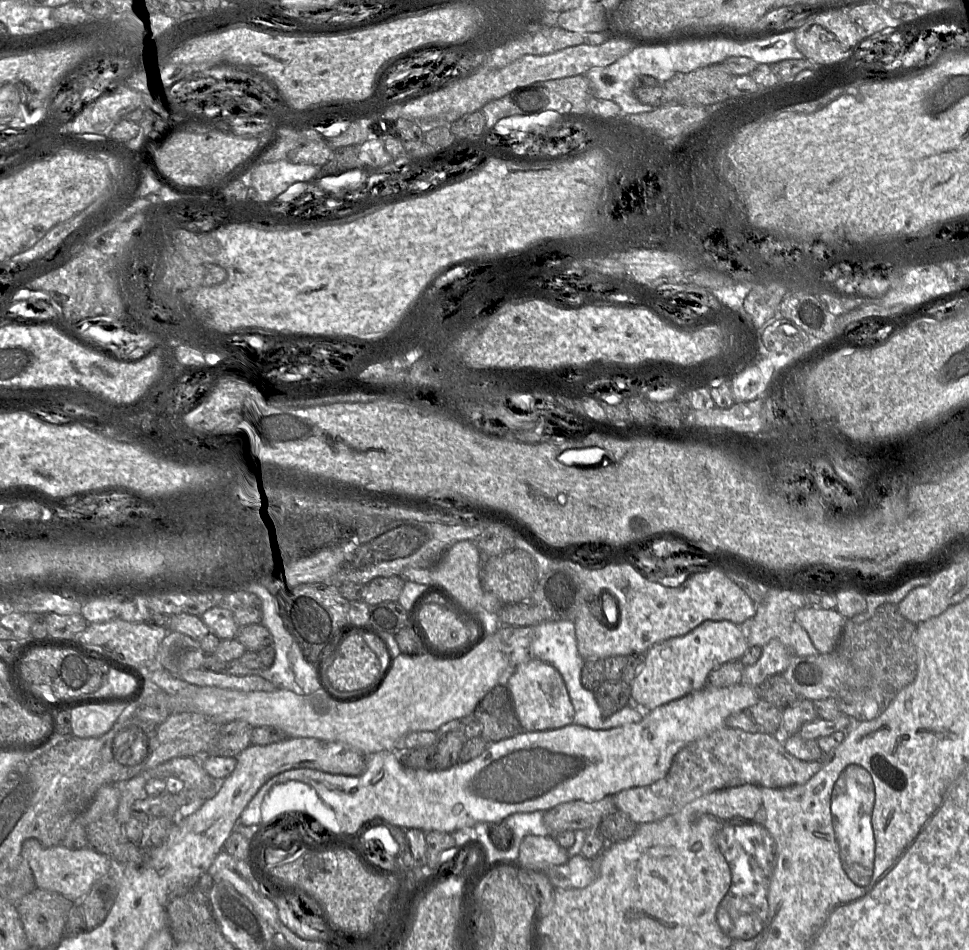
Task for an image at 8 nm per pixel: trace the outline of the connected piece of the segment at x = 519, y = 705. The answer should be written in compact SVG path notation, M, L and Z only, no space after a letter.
M537 658L528 659L518 666L507 687L516 716L524 731L545 731L574 724L574 707L565 682L551 664Z

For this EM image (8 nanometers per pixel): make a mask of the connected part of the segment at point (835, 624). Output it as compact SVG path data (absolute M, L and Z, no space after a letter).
M809 605L795 612L795 621L807 631L817 651L825 654L836 650L847 619L837 609Z

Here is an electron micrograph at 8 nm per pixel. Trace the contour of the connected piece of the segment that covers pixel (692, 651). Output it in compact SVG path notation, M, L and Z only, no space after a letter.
M706 621L686 635L673 637L655 644L645 653L645 661L639 673L630 684L631 697L637 704L649 711L682 698L707 685L709 674L717 667L731 661L740 660L749 648L745 626L730 621Z

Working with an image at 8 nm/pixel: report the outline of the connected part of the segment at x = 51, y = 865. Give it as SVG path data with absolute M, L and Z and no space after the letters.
M27 839L22 845L22 855L30 866L36 887L59 893L74 903L84 898L97 880L110 873L111 860L91 847L78 850L62 845L45 847L37 839Z

